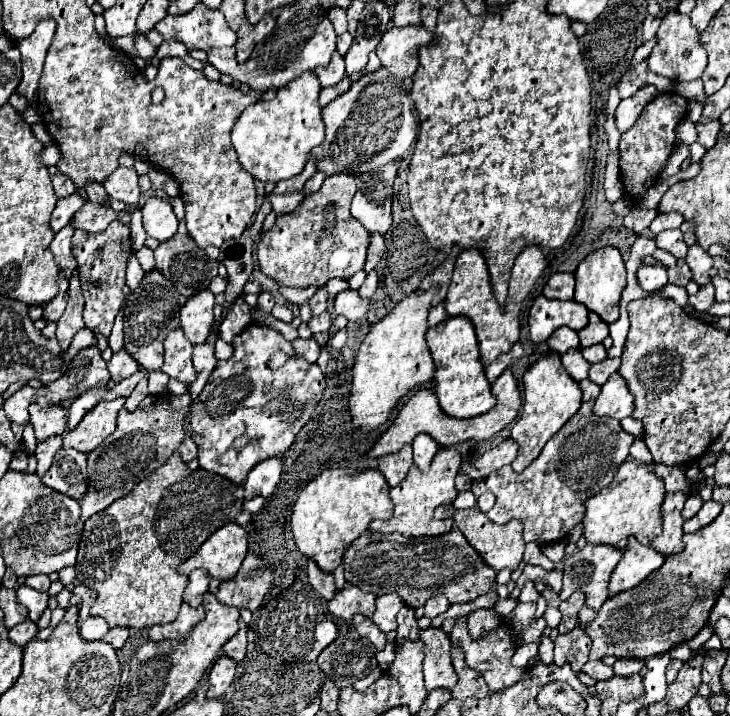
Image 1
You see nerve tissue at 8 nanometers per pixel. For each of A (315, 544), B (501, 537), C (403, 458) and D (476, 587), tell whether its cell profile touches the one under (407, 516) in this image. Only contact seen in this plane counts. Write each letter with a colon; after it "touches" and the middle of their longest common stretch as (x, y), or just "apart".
A: touches (392, 513)
B: touches (453, 521)
C: touches (403, 478)
D: touches (409, 536)

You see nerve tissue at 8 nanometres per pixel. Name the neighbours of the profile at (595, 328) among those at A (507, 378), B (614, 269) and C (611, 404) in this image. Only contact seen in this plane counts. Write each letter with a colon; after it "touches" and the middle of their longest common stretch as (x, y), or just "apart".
A: apart
B: touches (599, 316)
C: apart

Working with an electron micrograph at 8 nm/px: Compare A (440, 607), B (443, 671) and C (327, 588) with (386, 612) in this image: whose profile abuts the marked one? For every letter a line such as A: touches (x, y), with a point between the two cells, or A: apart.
A: apart
B: apart
C: apart

